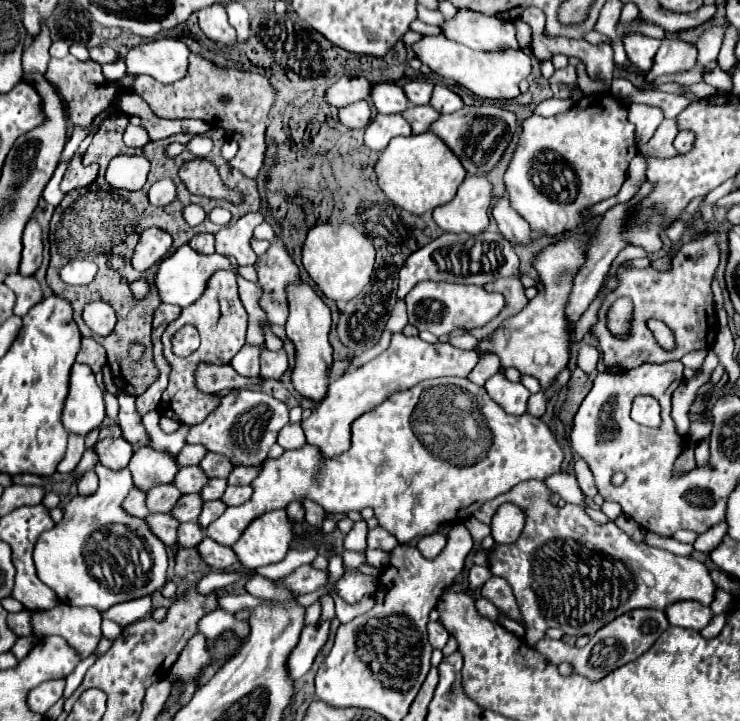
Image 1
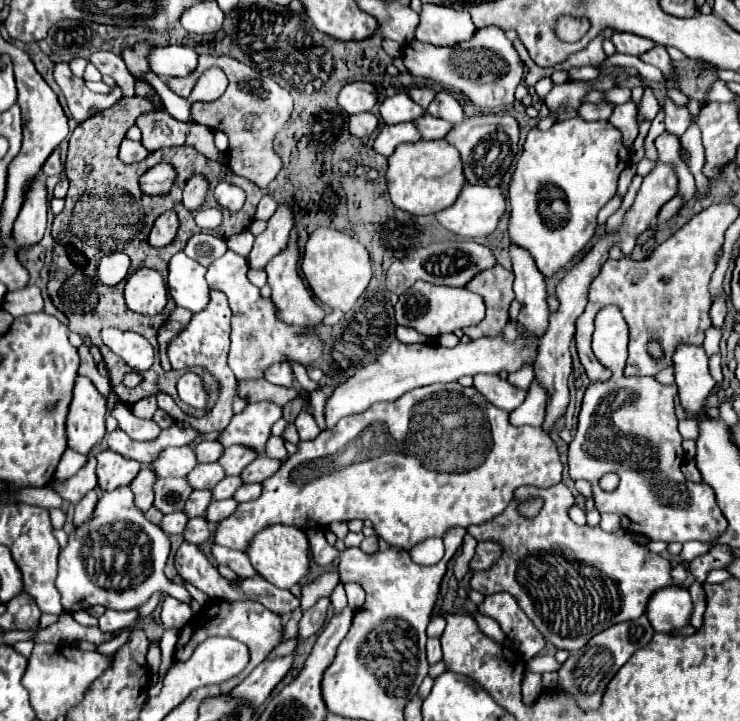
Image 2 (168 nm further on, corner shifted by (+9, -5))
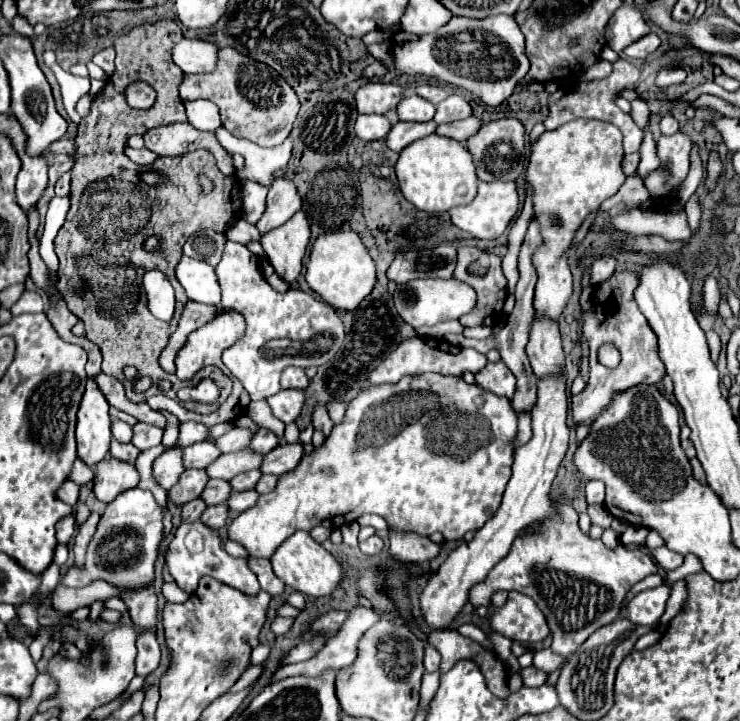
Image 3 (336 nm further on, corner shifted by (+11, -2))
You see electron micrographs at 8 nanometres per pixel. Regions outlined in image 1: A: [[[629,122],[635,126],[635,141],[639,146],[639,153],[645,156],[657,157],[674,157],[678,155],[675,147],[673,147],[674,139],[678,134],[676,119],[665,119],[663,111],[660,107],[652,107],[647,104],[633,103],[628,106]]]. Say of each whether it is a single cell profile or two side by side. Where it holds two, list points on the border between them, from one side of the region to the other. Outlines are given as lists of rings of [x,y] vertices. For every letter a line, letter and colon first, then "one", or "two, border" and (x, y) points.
A: two, border (665, 119), (644, 145), (639, 147)

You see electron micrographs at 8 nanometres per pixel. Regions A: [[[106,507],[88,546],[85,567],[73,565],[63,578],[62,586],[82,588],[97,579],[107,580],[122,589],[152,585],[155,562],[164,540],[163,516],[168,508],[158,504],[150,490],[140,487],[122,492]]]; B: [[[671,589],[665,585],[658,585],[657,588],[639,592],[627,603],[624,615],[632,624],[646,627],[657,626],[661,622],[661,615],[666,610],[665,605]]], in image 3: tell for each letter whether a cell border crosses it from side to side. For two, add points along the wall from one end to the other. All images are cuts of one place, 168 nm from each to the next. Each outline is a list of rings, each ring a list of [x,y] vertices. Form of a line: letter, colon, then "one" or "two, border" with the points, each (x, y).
A: one
B: one

